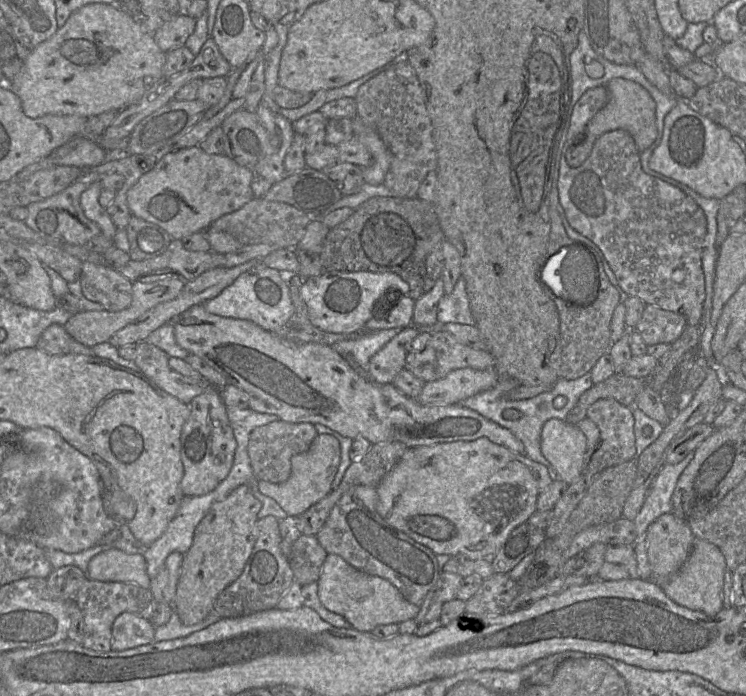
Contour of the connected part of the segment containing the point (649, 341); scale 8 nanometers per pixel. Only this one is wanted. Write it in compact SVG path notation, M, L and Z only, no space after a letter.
M648 304L635 330L638 331L647 346L675 342L689 326L686 318L672 311Z

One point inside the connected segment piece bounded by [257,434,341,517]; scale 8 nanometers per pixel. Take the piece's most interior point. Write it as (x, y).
(312, 472)

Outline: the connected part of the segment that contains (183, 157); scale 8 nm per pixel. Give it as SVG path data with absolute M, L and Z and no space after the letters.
M198 146L182 148L165 155L150 171L146 172L138 179L138 181L127 192L127 205L131 215L144 221L156 224L165 230L172 239L181 240L182 238L187 237L193 233L204 232L215 220L221 216L232 213L251 201L254 198L251 189L251 183L254 178L254 171L237 164L234 160L224 154L208 154Z

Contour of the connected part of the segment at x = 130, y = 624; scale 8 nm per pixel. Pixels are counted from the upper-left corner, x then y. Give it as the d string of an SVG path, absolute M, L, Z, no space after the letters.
M122 613L112 625L113 651L123 651L154 641L155 627L151 621L141 618L132 613Z

